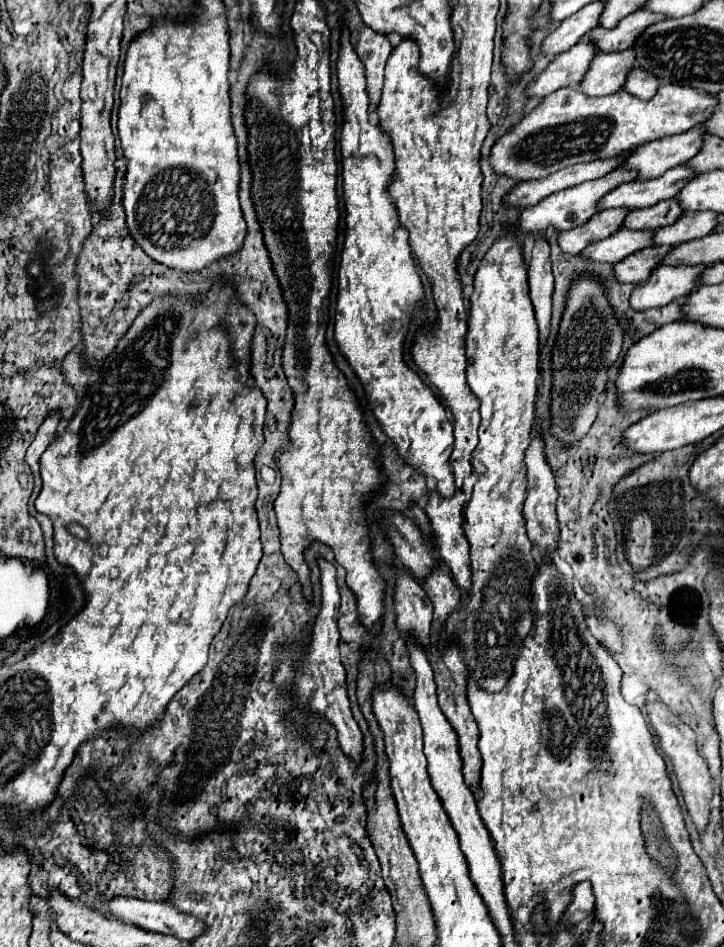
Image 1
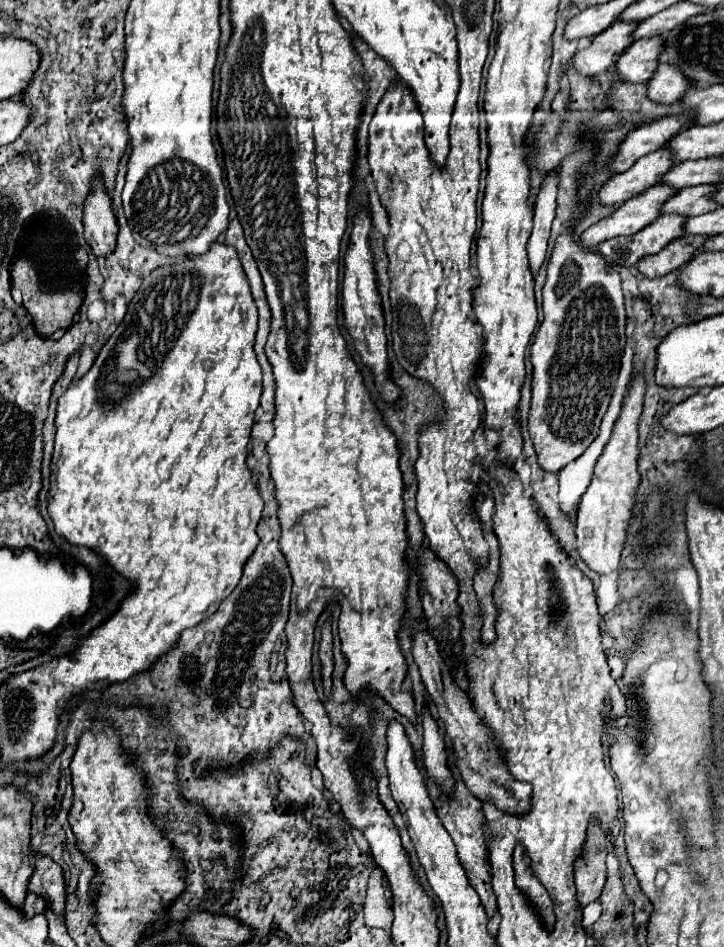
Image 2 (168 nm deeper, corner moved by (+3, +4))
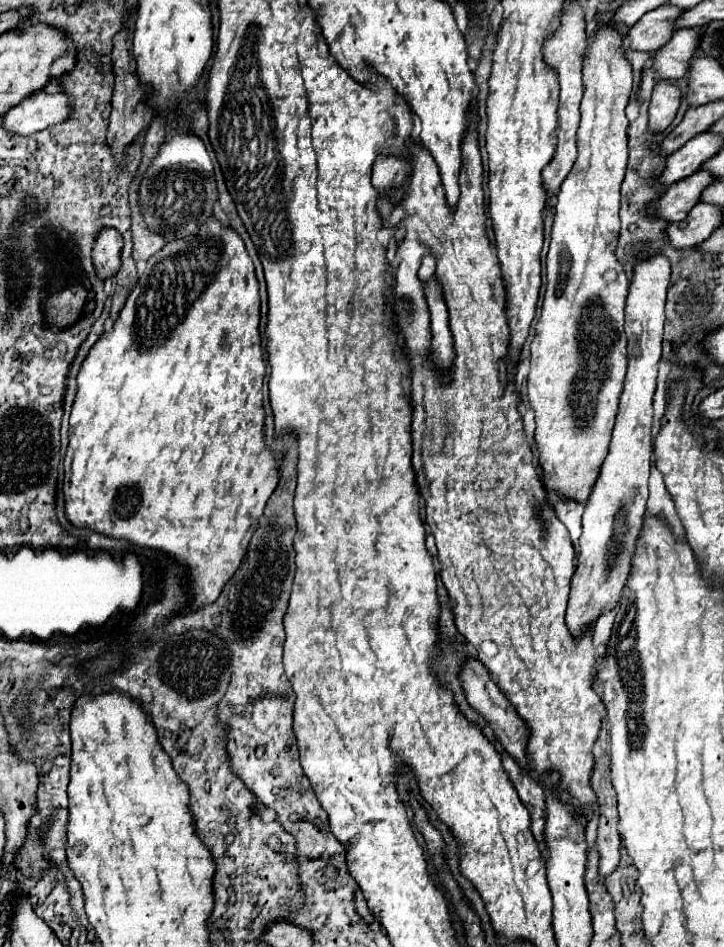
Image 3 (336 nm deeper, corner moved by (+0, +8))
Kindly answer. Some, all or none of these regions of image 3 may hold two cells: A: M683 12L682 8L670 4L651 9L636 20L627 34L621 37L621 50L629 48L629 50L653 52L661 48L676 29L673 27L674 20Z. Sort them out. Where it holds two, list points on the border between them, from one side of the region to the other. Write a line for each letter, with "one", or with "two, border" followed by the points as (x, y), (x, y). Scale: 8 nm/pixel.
A: one

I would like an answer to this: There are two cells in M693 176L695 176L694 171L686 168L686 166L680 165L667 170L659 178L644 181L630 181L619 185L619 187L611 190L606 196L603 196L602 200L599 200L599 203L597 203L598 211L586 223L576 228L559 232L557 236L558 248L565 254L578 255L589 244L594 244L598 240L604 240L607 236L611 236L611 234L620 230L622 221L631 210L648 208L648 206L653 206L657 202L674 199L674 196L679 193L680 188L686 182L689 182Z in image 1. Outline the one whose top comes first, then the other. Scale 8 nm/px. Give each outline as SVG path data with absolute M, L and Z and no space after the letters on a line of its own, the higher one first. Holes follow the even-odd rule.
M674 166L663 176L644 181L630 181L611 190L597 203L598 211L625 208L635 210L648 208L657 202L674 199L680 188L695 176L695 172L686 166Z
M625 208L597 211L586 223L560 231L557 236L558 248L565 254L578 255L589 244L604 240L620 230L621 223L629 212Z

